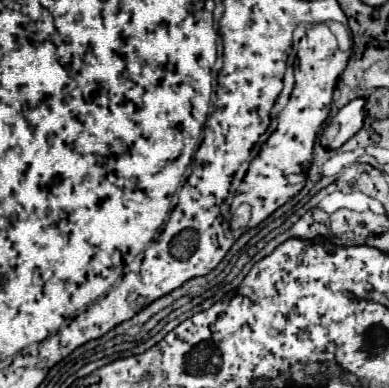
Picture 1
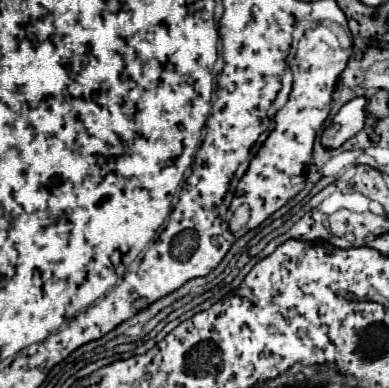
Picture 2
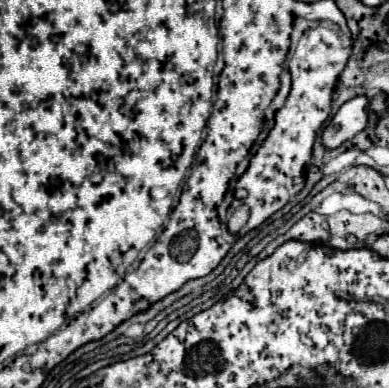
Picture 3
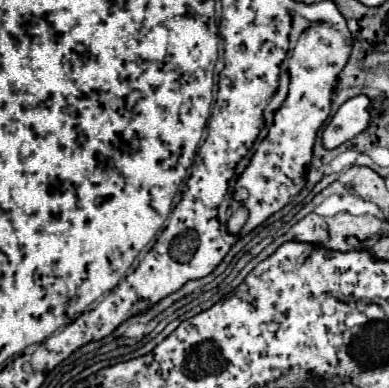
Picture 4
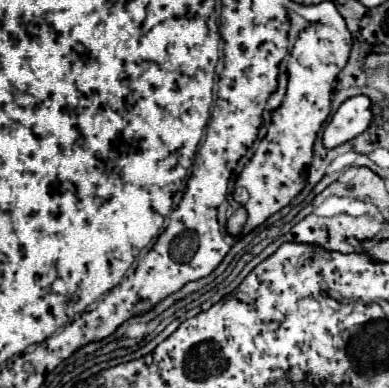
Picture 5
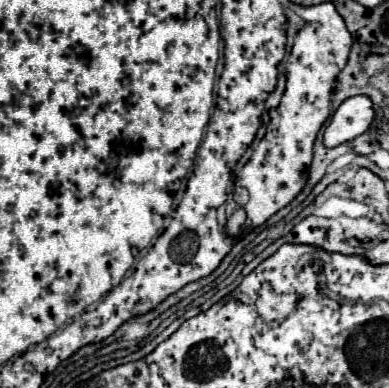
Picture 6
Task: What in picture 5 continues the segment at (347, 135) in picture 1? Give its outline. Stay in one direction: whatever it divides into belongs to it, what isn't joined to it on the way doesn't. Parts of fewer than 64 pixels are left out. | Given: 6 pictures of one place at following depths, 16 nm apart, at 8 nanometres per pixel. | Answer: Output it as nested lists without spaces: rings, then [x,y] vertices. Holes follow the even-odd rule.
[[[352,96],[336,110],[330,124],[324,130],[324,146],[336,148],[358,134],[362,134],[372,122],[372,102],[368,96]]]

